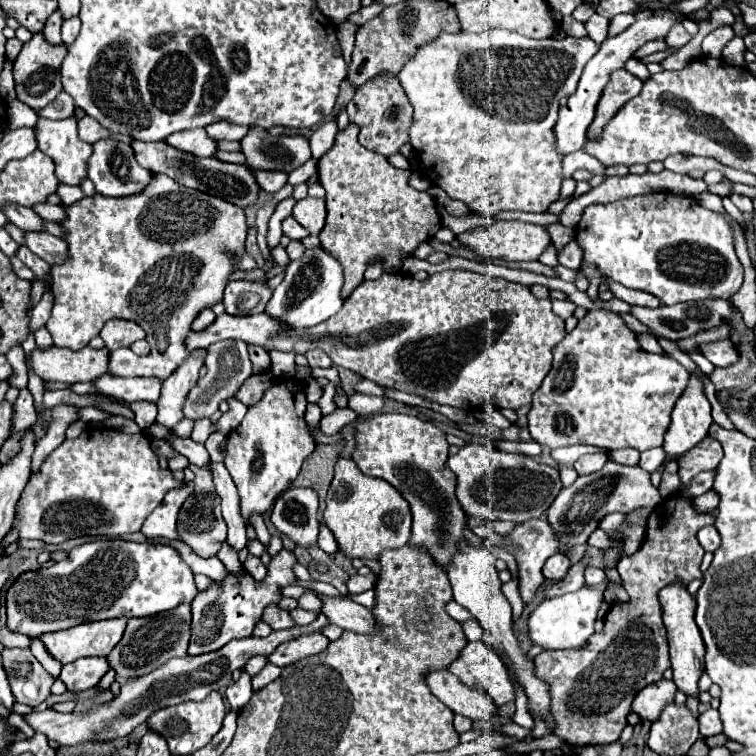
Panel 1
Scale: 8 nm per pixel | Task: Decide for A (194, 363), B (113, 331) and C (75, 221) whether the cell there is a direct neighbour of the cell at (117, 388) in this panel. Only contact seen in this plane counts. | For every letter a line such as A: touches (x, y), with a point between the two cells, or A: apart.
A: touches (160, 391)
B: apart
C: touches (134, 376)

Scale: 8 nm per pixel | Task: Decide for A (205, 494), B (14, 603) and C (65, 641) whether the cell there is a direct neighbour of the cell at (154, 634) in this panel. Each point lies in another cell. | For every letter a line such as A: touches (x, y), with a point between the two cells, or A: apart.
A: apart
B: touches (160, 612)
C: touches (120, 638)

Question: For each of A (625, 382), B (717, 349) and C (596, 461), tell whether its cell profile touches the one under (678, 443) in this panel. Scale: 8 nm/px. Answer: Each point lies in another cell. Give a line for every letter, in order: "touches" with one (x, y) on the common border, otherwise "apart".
A: touches (673, 407)
B: apart
C: apart

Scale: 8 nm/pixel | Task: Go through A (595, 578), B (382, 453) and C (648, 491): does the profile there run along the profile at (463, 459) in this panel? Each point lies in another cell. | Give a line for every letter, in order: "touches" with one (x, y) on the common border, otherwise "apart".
A: apart
B: touches (456, 486)
C: touches (553, 501)

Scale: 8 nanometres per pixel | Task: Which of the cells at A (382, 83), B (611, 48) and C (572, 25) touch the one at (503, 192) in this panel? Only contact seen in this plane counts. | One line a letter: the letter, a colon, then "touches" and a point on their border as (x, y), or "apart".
A: touches (410, 105)
B: touches (582, 71)
C: touches (576, 37)

